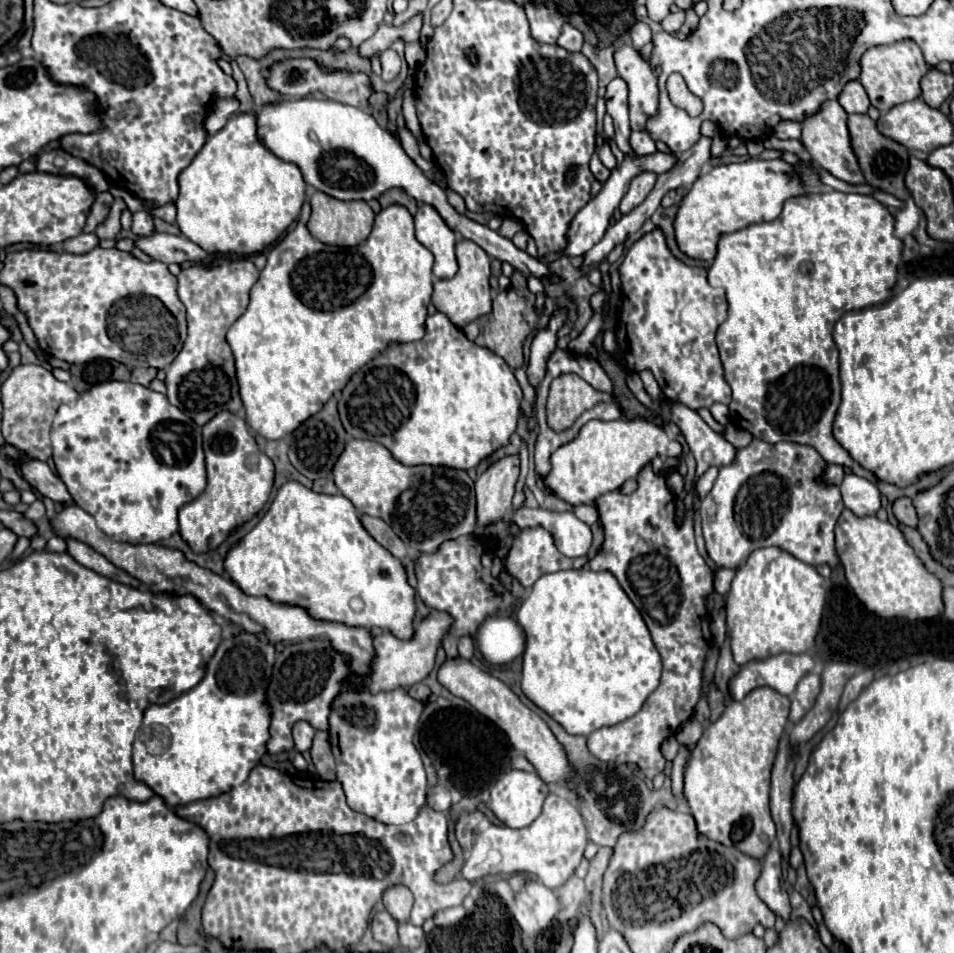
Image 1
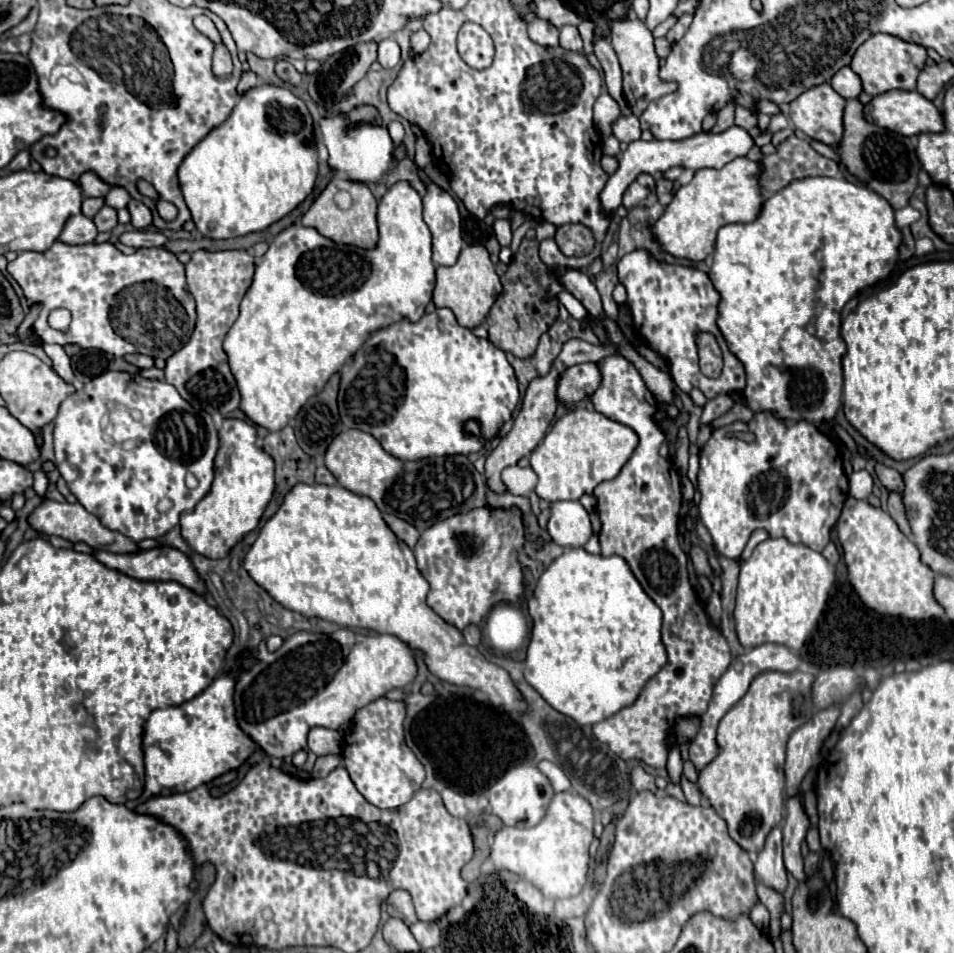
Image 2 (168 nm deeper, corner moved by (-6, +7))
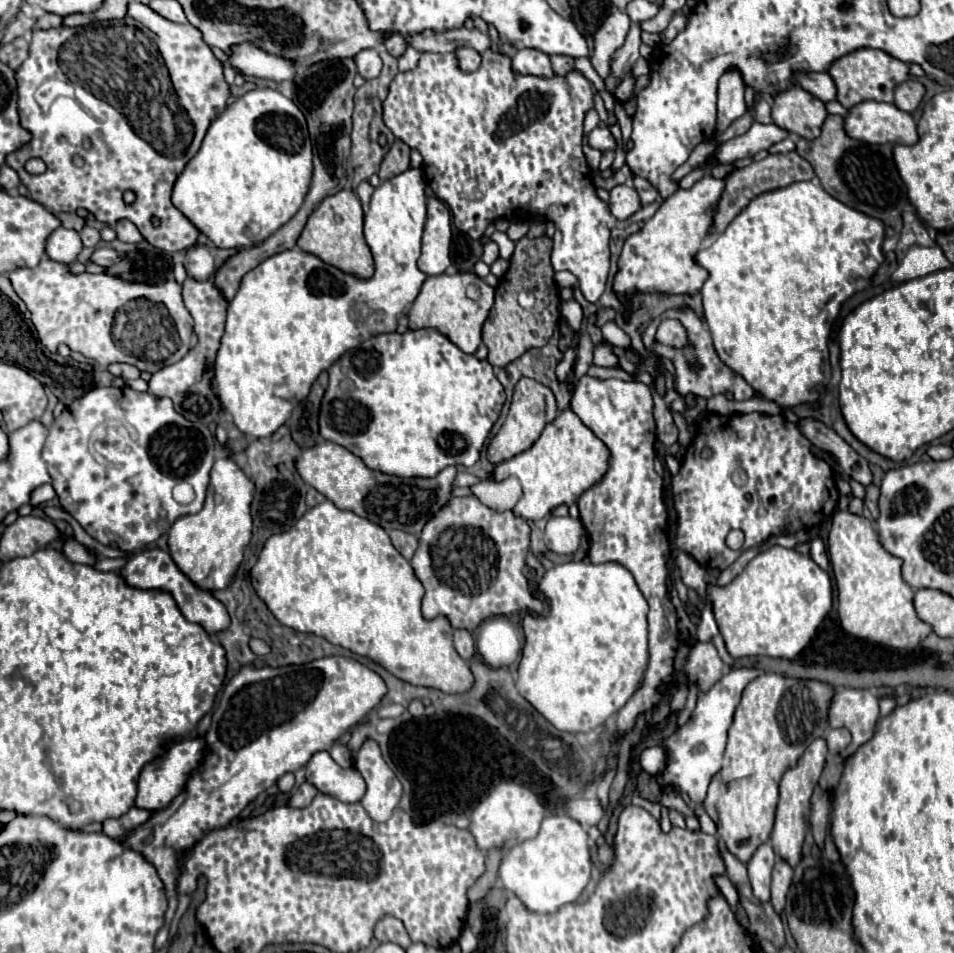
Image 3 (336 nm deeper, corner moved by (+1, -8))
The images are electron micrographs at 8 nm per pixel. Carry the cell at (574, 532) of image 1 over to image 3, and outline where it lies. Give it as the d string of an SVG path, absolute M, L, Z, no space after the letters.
M570 516L566 518L550 518L544 530L546 548L556 554L572 554L580 546L582 522Z

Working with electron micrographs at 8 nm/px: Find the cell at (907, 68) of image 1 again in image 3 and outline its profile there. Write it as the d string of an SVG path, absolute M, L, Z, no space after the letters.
M860 48L852 54L846 54L838 60L832 62L828 74L836 82L838 88L838 102L844 108L852 108L860 102L866 100L876 100L876 102L892 102L894 100L894 90L898 84L906 82L910 76L910 66L898 58L892 58L884 50L874 50L874 48Z

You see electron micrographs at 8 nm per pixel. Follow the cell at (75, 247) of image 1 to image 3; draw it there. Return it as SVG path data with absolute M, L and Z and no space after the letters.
M60 226L48 236L46 254L56 262L72 264L76 260L76 256L80 254L80 250L82 250L82 240L76 230L68 230L68 228Z

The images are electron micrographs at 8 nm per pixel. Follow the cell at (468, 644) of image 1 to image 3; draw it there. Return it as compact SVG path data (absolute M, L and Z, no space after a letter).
M454 630L454 646L464 660L470 660L474 656L474 636L470 632Z

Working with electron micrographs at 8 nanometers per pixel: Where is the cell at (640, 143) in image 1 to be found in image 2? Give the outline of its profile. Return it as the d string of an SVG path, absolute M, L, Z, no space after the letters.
M631 113L629 117L627 117L627 115L619 115L619 117L613 121L611 131L613 131L613 135L615 135L619 141L631 143L631 141L639 139L639 135L641 135L639 119L637 119L633 113Z

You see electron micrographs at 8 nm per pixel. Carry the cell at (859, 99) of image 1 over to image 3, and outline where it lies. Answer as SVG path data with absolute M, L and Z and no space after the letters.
M810 72L810 74L796 74L796 80L798 84L808 90L812 96L820 98L822 102L830 102L830 100L836 100L836 84L834 80L830 78L828 72Z

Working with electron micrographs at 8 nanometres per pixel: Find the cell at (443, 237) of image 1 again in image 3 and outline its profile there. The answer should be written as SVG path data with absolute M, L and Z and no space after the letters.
M428 198L428 218L422 236L422 256L418 268L428 276L444 274L452 265L450 246L452 219L448 206L438 198Z

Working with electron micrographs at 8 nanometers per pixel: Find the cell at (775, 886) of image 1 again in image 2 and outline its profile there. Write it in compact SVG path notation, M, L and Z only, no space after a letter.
M773 827L765 841L765 847L757 853L755 861L755 875L763 885L783 893L787 887L787 871L783 865L781 853L781 827Z

